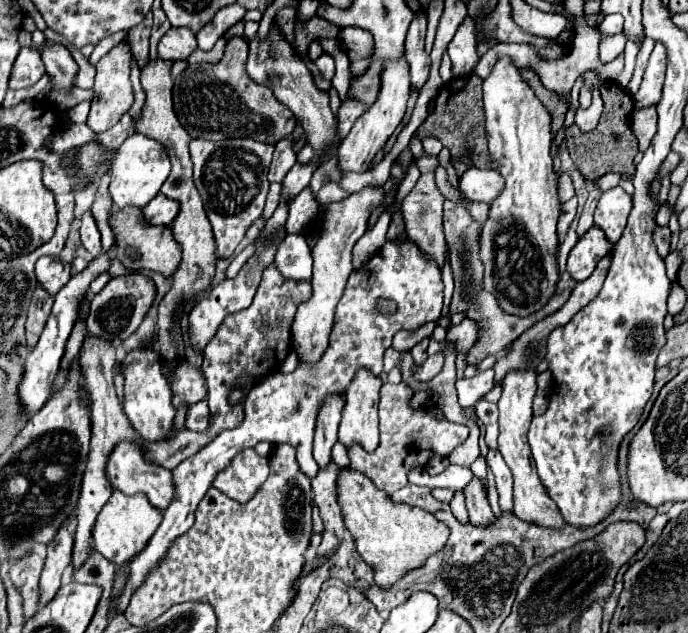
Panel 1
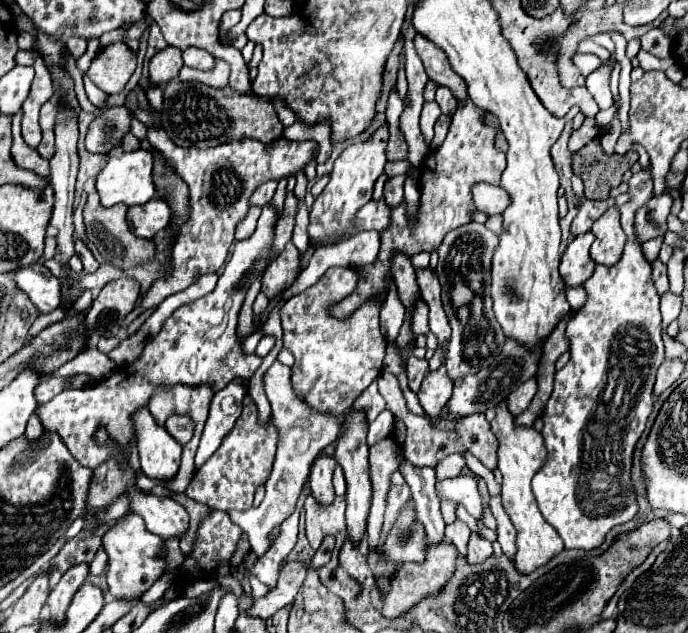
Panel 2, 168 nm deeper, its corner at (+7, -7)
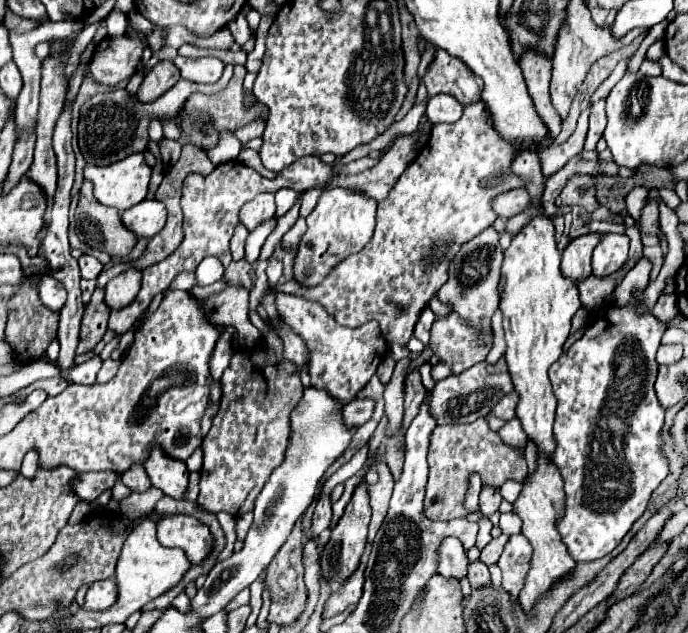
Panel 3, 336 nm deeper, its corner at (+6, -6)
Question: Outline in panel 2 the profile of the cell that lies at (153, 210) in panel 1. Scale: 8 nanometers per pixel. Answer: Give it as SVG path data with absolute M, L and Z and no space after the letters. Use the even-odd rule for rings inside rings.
M153 197L145 205L131 207L127 213L129 223L133 225L133 233L143 239L153 239L155 233L165 229L171 221L171 213L165 201Z

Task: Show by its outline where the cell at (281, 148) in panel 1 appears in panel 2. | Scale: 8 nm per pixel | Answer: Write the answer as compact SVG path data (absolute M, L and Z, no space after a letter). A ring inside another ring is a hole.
M265 181L261 187L257 187L257 191L253 193L251 197L251 205L259 205L263 207L265 203L269 203L275 195L275 189L277 189L277 181Z

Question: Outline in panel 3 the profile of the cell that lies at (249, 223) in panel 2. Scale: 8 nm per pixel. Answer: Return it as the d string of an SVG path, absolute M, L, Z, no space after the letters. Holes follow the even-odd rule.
M240 224L238 230L234 232L232 240L230 240L230 250L232 250L232 258L234 258L234 260L242 260L242 258L244 258L244 244L246 244L246 238L248 238L248 230Z

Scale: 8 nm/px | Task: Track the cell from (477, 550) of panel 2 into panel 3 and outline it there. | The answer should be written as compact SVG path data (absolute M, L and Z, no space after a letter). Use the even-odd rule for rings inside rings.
M480 560L474 562L474 564L468 564L468 580L470 580L470 586L472 586L472 588L488 586L488 584L490 584L488 568L486 568Z

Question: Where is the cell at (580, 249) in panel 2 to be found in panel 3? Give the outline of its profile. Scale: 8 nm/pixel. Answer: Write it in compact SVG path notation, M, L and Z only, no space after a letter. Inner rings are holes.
M584 234L574 240L564 248L562 252L562 274L572 278L572 280L584 280L592 274L590 258L592 250L600 242L600 234Z

